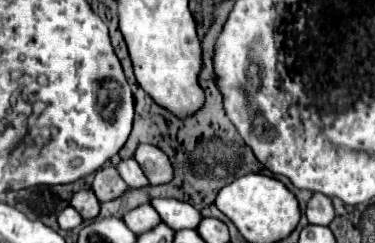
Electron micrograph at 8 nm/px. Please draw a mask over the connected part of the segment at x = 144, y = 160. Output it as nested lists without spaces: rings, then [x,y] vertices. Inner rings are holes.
[[[152,144],[138,146],[138,150],[134,154],[134,160],[140,164],[142,172],[146,174],[146,178],[154,186],[168,184],[172,180],[172,176],[174,176],[174,170],[172,170],[172,164],[170,164],[168,156],[160,148],[156,148]]]

